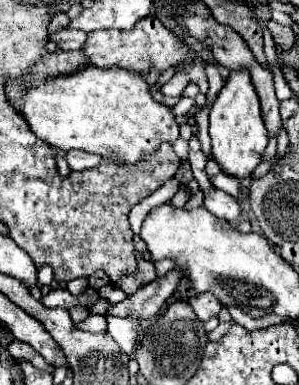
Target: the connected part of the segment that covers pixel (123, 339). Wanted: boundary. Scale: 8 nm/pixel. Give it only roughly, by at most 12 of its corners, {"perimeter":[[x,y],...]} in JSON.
{"perimeter":[[107,316],[107,332],[131,354],[139,322]]}

